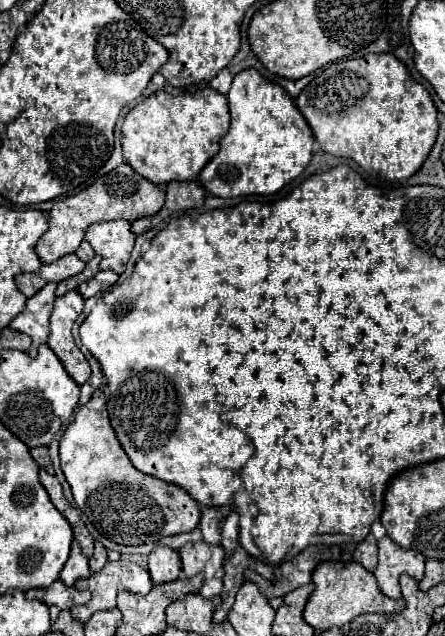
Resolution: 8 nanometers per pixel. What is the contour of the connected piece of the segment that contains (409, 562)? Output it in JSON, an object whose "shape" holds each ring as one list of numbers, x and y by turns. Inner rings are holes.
{"shape":[[390,537,378,539,378,567,374,571,380,591,390,599,400,599,398,577,402,573,420,581,424,575,426,557,414,549,398,547]]}

